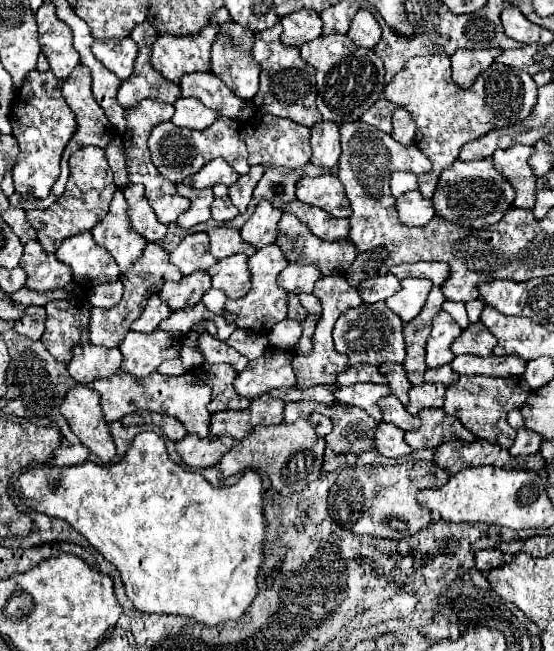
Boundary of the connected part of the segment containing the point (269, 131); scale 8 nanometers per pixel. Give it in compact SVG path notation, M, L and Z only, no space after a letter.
M257 115L251 121L249 135L245 137L247 151L249 151L249 165L265 165L265 167L289 167L299 169L309 163L311 159L311 145L309 145L309 127L293 123L291 119L271 117L271 115Z

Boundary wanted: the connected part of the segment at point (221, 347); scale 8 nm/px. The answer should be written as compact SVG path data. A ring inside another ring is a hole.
M209 333L199 337L199 347L207 363L229 363L231 367L235 367L235 371L243 371L249 363L247 357L231 349L227 343L211 337Z

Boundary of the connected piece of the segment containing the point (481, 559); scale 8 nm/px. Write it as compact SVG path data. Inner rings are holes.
M483 549L483 551L477 551L475 555L475 567L483 573L499 567L503 563L501 559L503 559L503 553L499 549Z

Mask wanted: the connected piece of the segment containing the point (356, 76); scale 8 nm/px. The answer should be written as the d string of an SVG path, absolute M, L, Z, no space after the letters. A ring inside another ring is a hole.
M321 35L309 43L305 43L301 49L301 57L315 67L315 77L317 77L317 107L323 115L325 121L333 121L337 125L341 125L343 121L357 121L381 95L383 95L383 87L385 87L385 79L383 79L383 63L381 59L375 55L373 49L363 49L357 47L347 35Z

